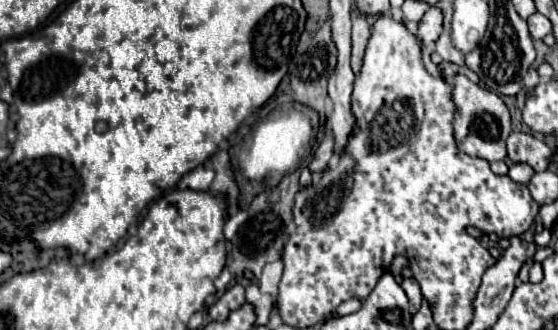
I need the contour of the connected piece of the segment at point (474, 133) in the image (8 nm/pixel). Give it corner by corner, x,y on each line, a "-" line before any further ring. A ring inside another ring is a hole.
458,74
454,76
454,104
456,104
456,116
454,116
454,138
458,148
468,156
478,156
488,162
504,160
506,158
506,138
512,132
510,124
510,110
504,104
504,100
470,82
466,76

